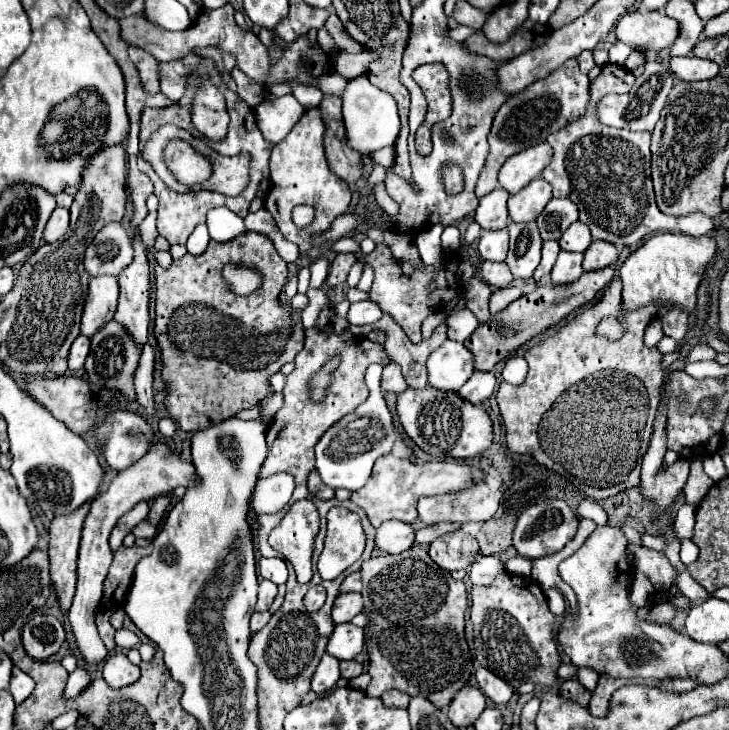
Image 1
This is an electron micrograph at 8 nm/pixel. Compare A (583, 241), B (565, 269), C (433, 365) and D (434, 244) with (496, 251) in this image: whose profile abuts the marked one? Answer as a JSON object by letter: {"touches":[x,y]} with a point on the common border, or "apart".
{"A":"apart","B":"apart","C":"apart","D":"apart"}

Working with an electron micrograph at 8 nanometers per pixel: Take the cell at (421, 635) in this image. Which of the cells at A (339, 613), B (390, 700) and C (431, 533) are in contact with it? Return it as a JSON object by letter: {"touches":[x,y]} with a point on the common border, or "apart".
{"A":{"touches":[363,601]},"B":{"touches":[398,690]},"C":{"touches":[420,545]}}

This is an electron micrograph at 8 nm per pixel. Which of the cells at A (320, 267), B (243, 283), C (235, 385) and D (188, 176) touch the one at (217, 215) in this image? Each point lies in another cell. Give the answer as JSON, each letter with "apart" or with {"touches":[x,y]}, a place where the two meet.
{"A":"apart","B":"apart","C":{"touches":[228,240]},"D":"apart"}

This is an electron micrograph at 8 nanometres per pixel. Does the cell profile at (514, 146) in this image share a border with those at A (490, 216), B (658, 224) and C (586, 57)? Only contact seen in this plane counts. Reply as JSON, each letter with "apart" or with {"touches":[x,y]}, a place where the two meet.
{"A":{"touches":[489,192]},"B":{"touches":[574,120]},"C":{"touches":[579,67]}}

